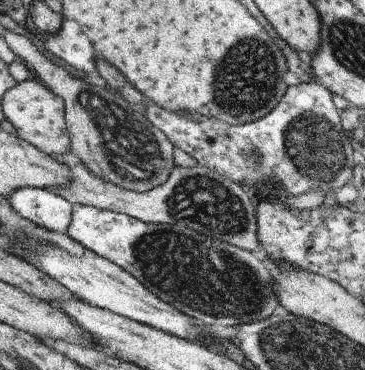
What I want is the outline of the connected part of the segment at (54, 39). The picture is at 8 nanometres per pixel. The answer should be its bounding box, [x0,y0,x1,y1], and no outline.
[34,18,95,73]

